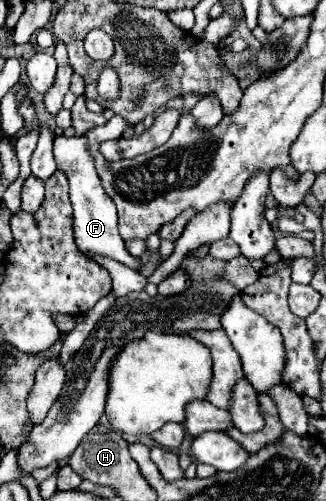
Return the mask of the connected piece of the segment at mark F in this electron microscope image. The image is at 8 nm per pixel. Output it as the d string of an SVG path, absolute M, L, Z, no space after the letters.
M54 137L54 159L60 171L68 177L70 183L70 201L74 207L74 239L80 251L88 253L100 253L104 257L116 259L132 269L138 269L140 261L132 257L126 247L122 237L118 235L118 217L116 217L116 205L112 199L106 195L104 187L100 185L100 177L94 167L94 157L90 155L88 149L88 139L86 137Z

